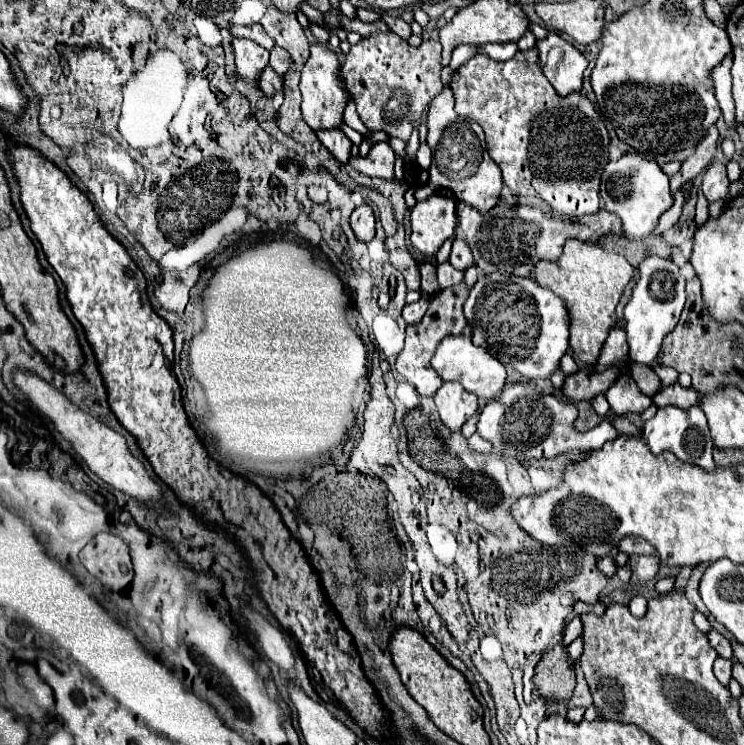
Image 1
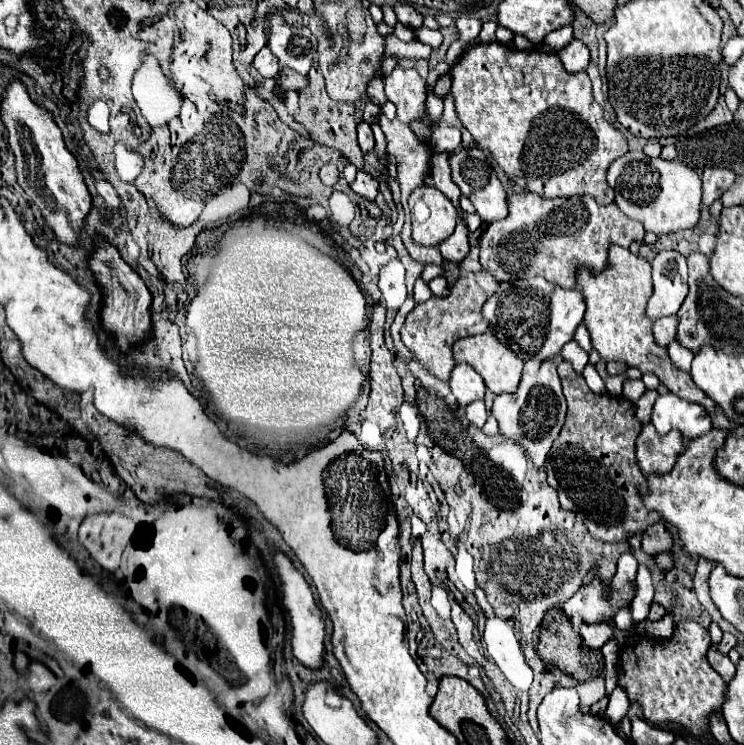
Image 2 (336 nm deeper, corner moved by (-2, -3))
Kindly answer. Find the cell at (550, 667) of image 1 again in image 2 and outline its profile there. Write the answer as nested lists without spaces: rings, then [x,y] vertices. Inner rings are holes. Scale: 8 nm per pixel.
[[[553,607],[545,613],[543,623],[541,623],[541,637],[539,637],[539,655],[547,663],[547,667],[557,667],[563,673],[575,677],[577,681],[587,681],[593,677],[603,677],[605,675],[605,663],[603,663],[603,653],[595,649],[587,649],[583,645],[581,635],[573,629],[569,617],[563,613],[561,607]]]

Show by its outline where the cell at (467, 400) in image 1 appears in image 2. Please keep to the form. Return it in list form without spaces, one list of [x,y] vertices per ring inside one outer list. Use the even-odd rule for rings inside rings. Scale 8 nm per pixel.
[[[467,363],[455,365],[451,379],[449,379],[449,387],[451,387],[453,395],[457,397],[459,405],[469,405],[477,399],[483,399],[483,395],[487,391],[481,375],[475,369],[471,369],[471,365],[467,365]]]

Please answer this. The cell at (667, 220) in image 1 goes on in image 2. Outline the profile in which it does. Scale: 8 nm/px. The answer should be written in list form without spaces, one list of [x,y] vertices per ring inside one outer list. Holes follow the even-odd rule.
[[[517,193],[507,199],[507,205],[509,205],[509,215],[501,221],[493,221],[481,237],[481,265],[499,283],[503,281],[513,283],[517,279],[529,279],[541,275],[553,285],[559,285],[563,289],[573,289],[579,265],[601,271],[603,267],[607,267],[607,249],[611,245],[617,243],[621,247],[629,247],[633,241],[643,241],[643,233],[645,233],[643,225],[621,213],[621,209],[615,203],[597,205],[589,195],[569,197],[569,199],[545,199],[535,193]]]

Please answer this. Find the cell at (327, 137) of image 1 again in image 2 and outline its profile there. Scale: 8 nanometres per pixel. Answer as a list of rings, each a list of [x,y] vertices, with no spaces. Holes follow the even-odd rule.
[[[361,121],[357,125],[357,133],[359,133],[359,147],[363,153],[369,153],[373,151],[373,145],[375,145],[375,139],[373,139],[373,131],[371,131],[371,125],[367,121]]]

